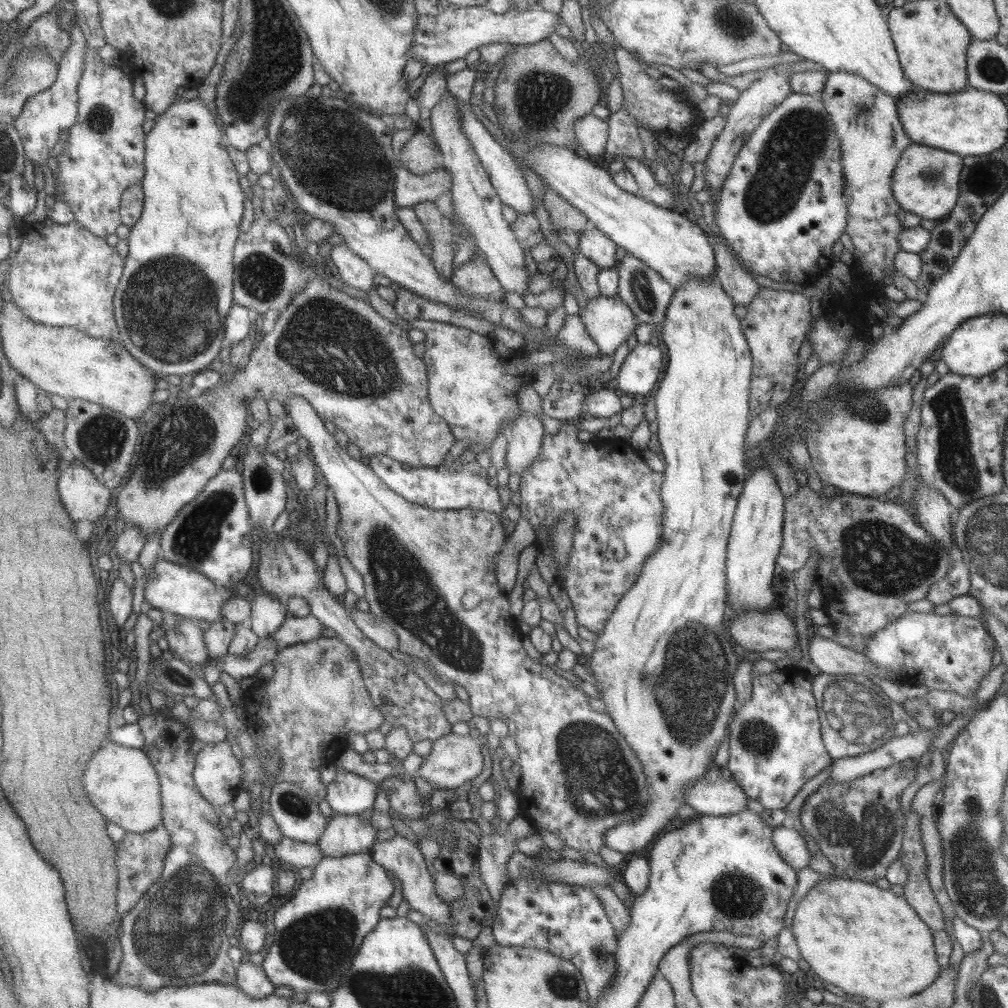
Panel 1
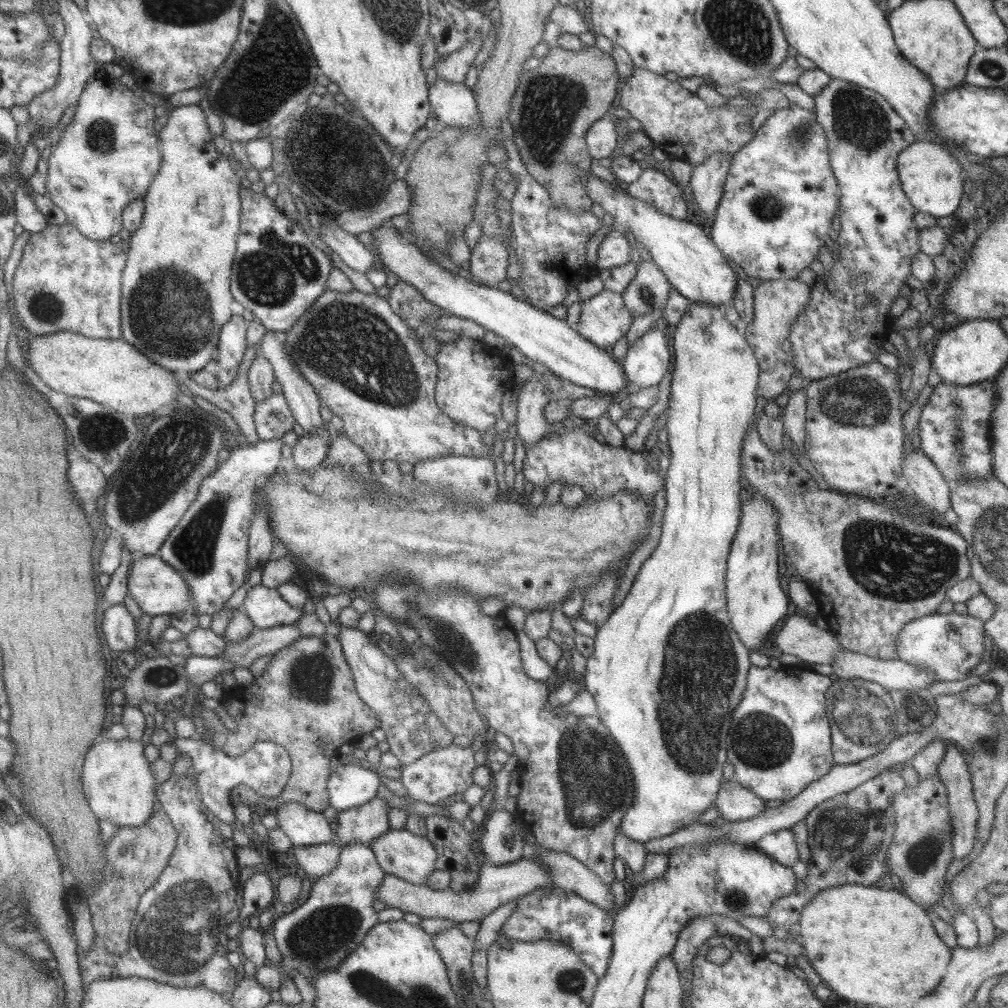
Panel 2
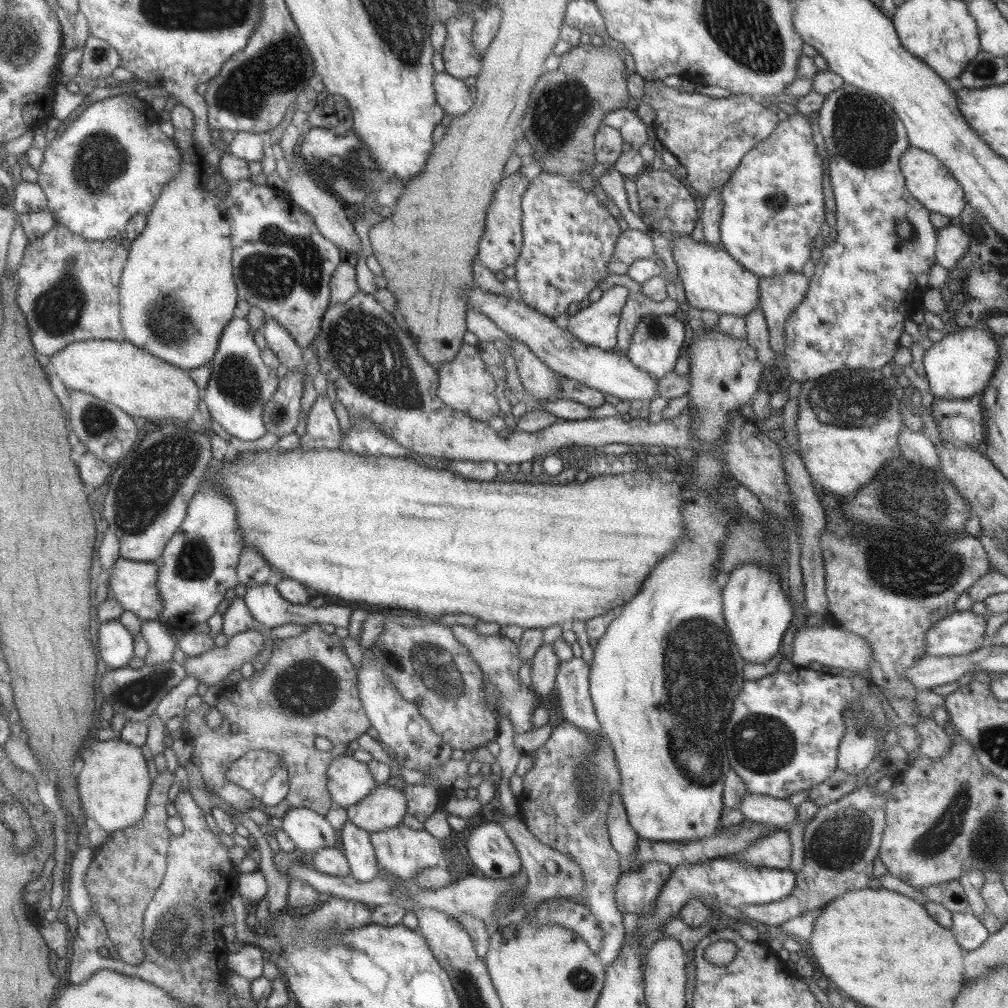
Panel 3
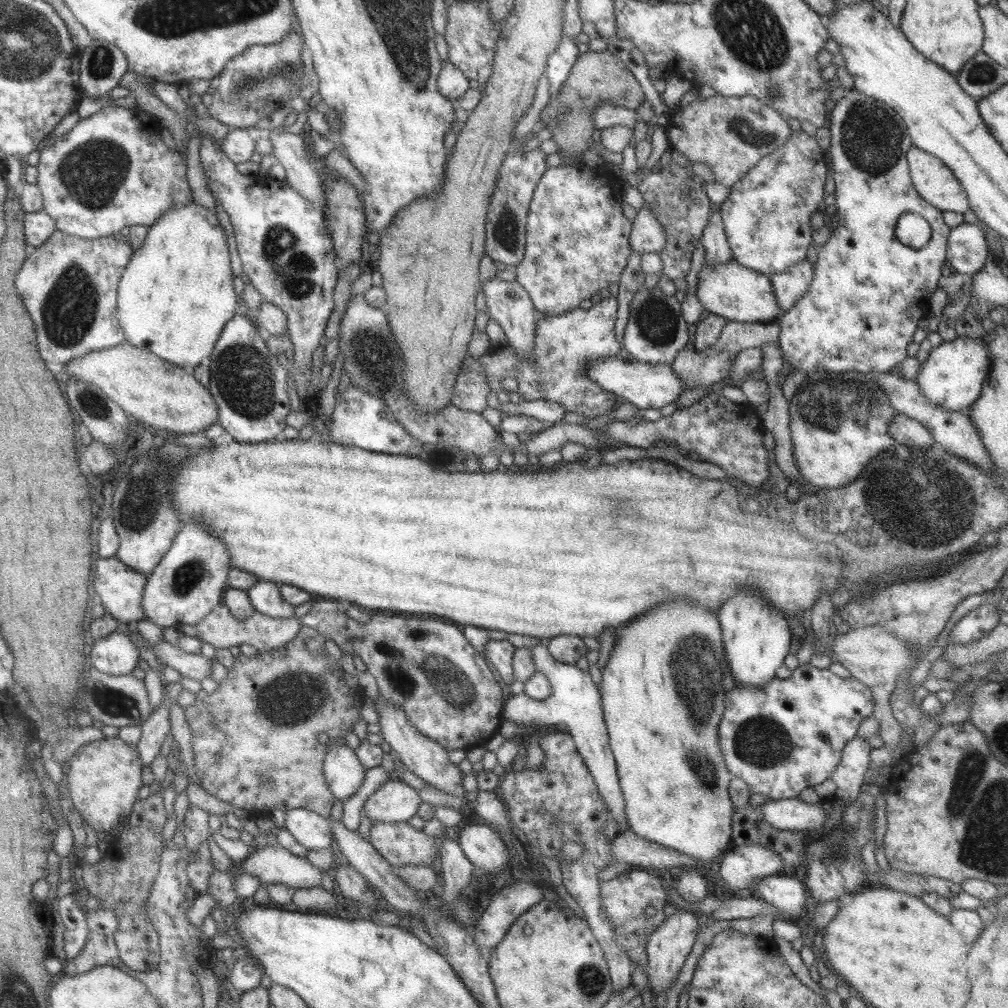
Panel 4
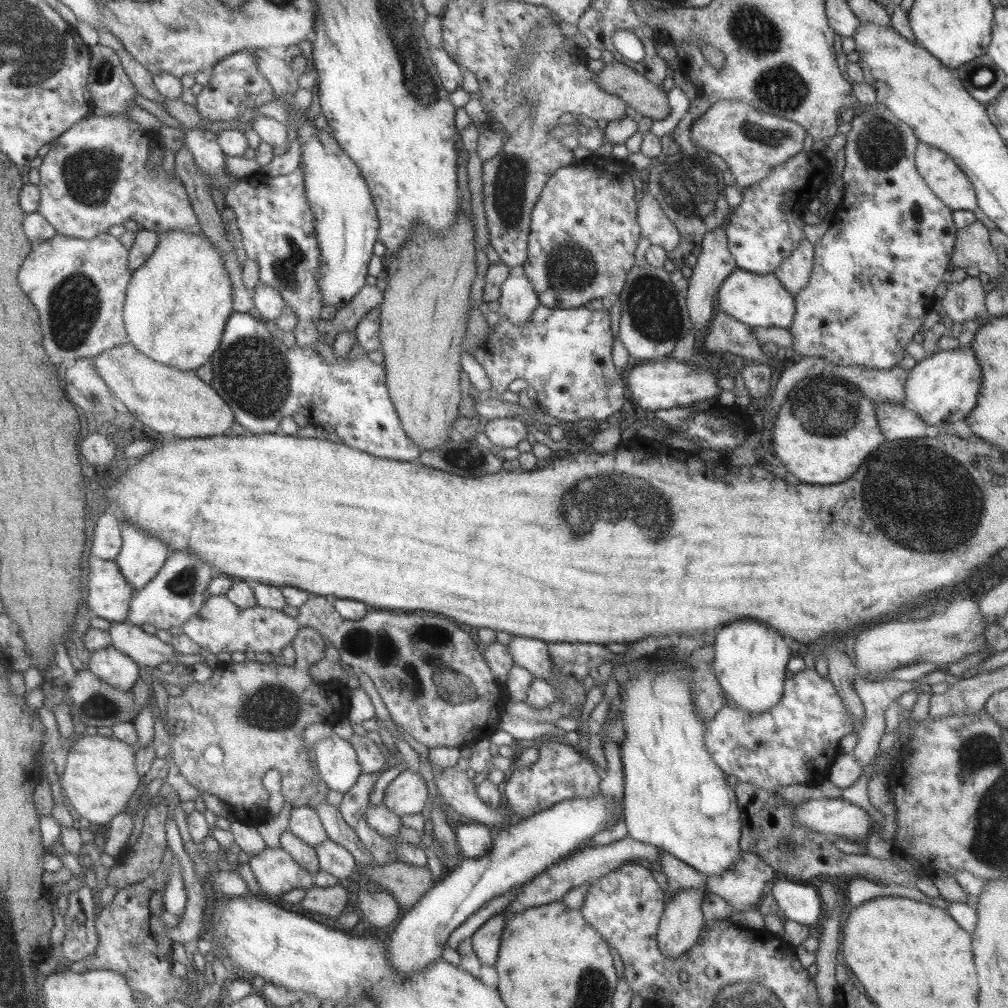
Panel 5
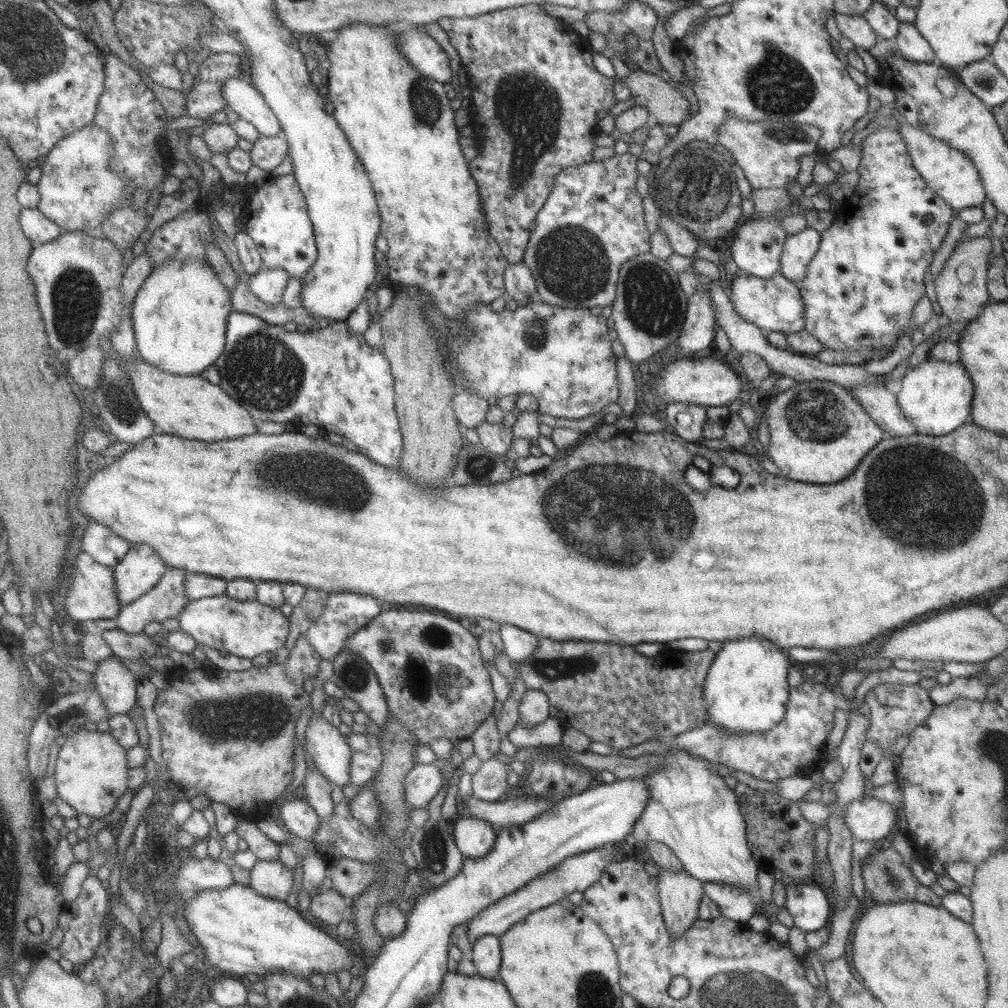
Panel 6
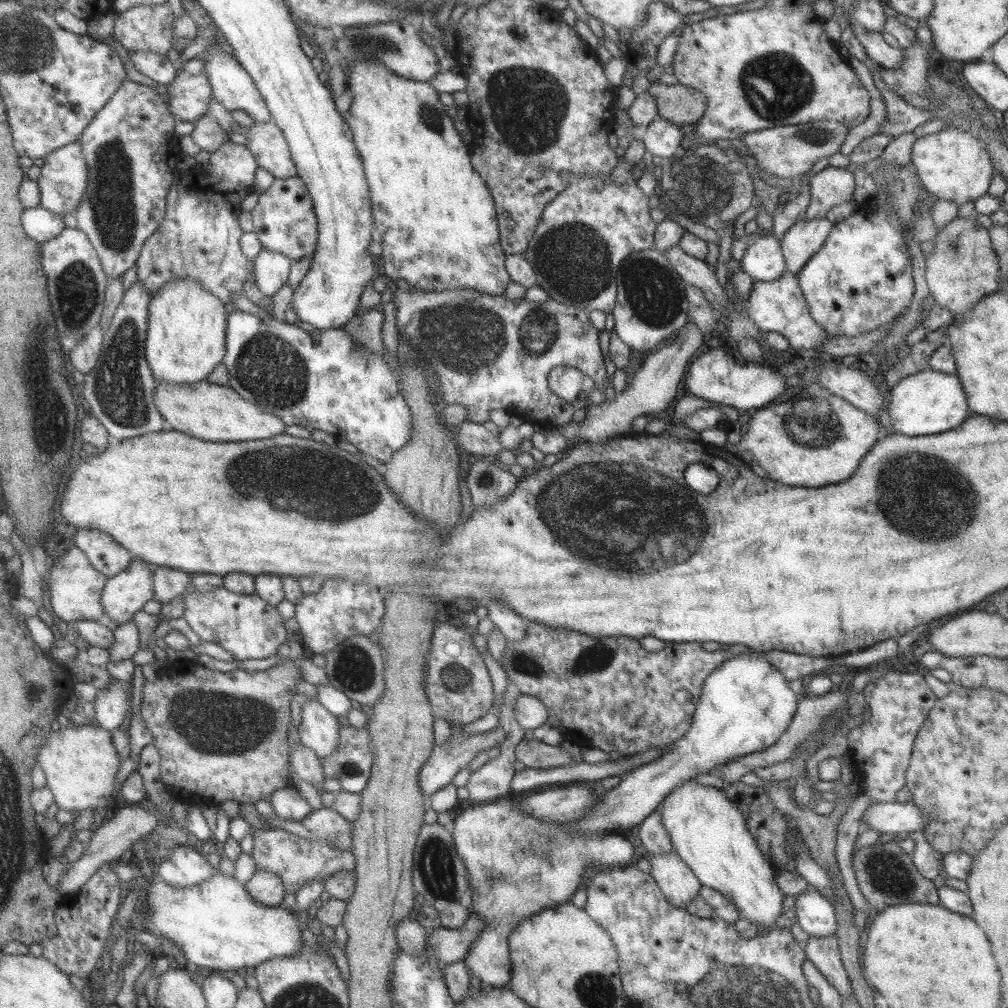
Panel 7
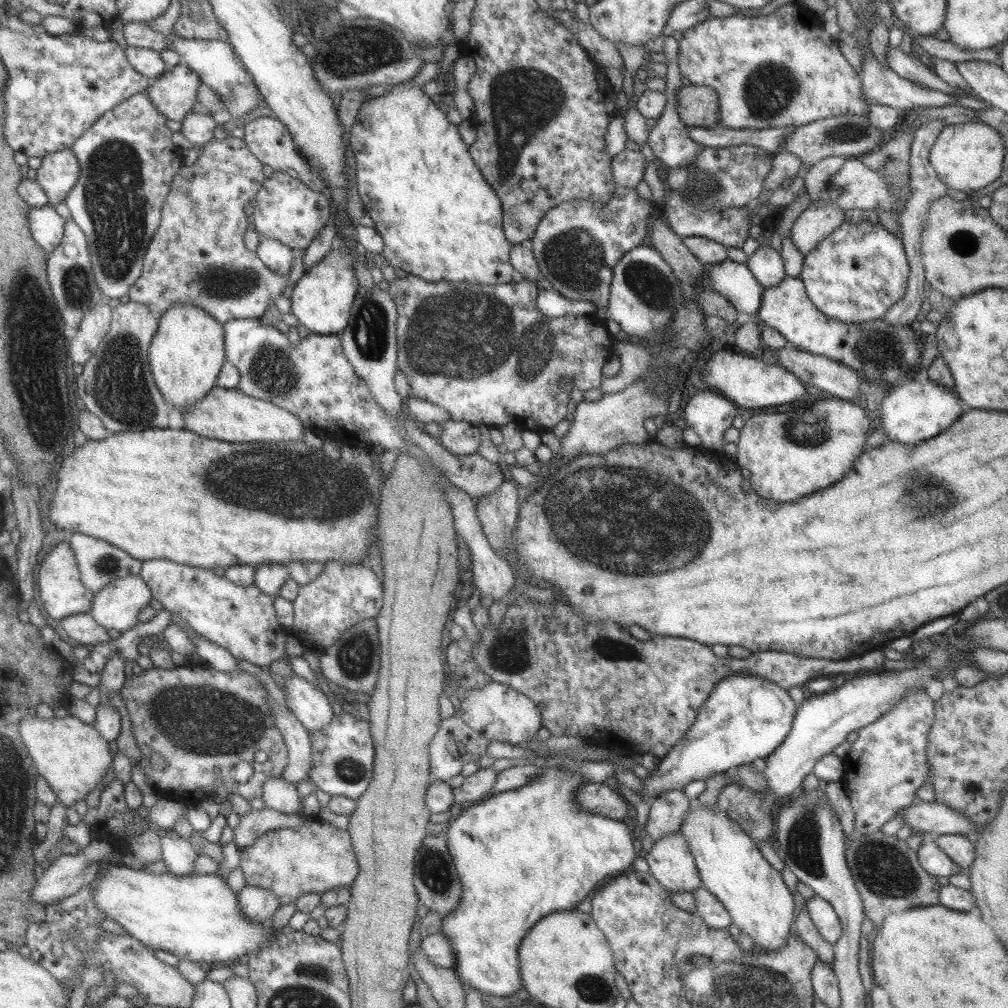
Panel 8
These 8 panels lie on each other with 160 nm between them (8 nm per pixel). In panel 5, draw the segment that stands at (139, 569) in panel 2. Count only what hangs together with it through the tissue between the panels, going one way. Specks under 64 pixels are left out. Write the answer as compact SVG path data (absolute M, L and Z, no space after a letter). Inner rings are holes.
M88 558L87 600L88 609L99 618L111 623L126 623L133 590L119 573L114 560Z

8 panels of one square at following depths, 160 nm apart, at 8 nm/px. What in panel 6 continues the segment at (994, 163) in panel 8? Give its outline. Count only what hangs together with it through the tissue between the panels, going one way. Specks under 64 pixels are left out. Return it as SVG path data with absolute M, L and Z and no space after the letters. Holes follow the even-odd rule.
M904 121L899 122L898 127L897 131L907 148L913 168L920 174L923 182L955 212L961 208L980 206L986 200L977 169L963 153L949 147L947 143L935 140L925 130L911 127Z

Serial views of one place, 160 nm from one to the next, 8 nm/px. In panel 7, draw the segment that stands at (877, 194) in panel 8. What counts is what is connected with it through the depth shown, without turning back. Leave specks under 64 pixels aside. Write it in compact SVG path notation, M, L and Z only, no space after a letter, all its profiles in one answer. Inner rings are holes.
M827 165L810 178L810 203L803 221L825 218L832 206L852 199L853 175L849 167L835 168Z

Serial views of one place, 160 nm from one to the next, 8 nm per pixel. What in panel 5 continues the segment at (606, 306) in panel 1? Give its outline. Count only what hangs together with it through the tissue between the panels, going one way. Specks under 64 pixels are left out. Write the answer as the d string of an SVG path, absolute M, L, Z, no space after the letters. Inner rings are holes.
M537 305L530 321L524 326L511 324L504 316L499 316L499 326L493 328L476 347L471 356L486 373L494 395L501 396L512 380L522 378L536 392L536 401L549 416L564 422L581 420L605 420L613 412L620 410L626 401L625 385L612 362L612 337L609 329L609 313L602 307L594 310L588 305L572 309L552 309Z

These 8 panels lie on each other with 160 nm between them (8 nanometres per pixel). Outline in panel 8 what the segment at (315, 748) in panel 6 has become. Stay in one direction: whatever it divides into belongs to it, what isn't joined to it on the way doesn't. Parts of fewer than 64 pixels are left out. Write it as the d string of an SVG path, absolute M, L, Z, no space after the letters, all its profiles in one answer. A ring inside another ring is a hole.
M292 673L285 680L283 696L287 709L295 716L305 730L312 734L312 731L321 730L331 722L333 712L331 704L327 702L325 694L315 688L311 683L299 678Z

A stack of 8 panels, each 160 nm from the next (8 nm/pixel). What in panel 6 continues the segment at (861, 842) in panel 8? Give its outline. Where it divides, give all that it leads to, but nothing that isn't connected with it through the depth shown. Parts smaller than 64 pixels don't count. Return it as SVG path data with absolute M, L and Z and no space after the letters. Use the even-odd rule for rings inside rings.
M892 847L883 850L873 849L869 861L860 868L866 893L877 903L917 901L929 906L941 907L941 897L937 897L929 887L919 884L910 869L901 862L901 855Z

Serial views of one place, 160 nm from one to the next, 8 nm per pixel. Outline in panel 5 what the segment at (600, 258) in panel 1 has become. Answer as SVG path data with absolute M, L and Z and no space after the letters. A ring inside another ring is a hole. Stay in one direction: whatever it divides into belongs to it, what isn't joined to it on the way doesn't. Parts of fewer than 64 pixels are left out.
M644 192L638 202L637 225L641 229L640 236L648 238L651 245L668 251L679 242L675 226L671 225L660 204L648 192Z

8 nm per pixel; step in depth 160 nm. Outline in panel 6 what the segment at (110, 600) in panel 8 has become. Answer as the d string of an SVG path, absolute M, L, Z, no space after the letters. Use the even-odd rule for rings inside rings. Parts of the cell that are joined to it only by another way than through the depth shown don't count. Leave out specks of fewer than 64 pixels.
M129 545L114 567L115 598L119 606L127 606L152 590L168 569L150 546Z

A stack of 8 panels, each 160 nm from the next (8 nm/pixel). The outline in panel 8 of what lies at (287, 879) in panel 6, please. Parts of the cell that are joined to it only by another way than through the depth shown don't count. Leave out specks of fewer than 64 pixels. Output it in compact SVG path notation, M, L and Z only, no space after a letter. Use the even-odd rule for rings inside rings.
M247 884L236 895L241 912L248 919L267 926L272 924L272 914L280 902L271 891Z

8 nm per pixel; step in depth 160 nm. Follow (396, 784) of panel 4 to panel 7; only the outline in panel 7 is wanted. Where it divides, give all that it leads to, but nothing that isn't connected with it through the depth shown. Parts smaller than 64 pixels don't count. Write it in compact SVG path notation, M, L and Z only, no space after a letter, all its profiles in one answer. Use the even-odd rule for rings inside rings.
M500 724L495 726L492 730L475 735L463 735L461 727L454 728L454 732L448 736L448 739L443 744L433 747L432 753L419 769L417 782L422 794L430 796L436 790L447 786L459 770L463 767L467 767L467 764L469 764L469 761L477 752L499 745L504 739L504 736L505 731Z

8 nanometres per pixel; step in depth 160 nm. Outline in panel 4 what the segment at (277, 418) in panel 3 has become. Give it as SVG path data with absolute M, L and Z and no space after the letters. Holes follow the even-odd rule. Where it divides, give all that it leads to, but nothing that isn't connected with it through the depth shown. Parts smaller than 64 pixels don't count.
M201 137L199 140L199 162L211 195L219 200L233 226L243 274L247 276L251 286L261 294L262 300L274 304L283 312L286 318L286 332L294 350L294 359L291 362L300 370L310 368L313 350L319 346L325 323L331 318L334 307L332 292L338 277L336 252L329 233L324 229L322 211L299 196L285 180L276 181L267 174L260 177L259 173L239 173L235 169L235 163L227 158L219 144Z

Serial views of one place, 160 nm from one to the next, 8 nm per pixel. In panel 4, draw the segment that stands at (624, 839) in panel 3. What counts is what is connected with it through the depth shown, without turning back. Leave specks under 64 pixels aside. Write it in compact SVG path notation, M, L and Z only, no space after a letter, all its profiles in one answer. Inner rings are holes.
M545 644L529 648L536 670L542 672L551 685L551 695L540 701L533 700L524 693L515 696L506 695L502 712L503 719L513 721L519 726L563 724L572 736L575 748L592 776L598 793L608 809L608 814L614 820L616 832L624 833L628 828L624 813L624 798L618 783L614 756L608 743L603 711L601 711L601 697L599 697L596 684L592 681L592 676L587 671L578 668L575 663L568 665L557 662L548 653Z

